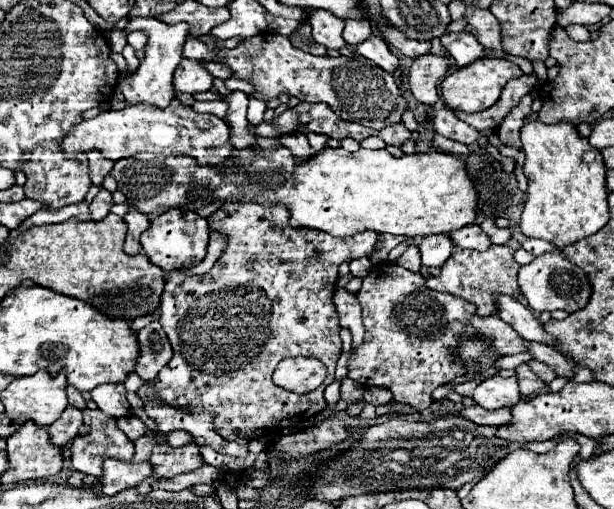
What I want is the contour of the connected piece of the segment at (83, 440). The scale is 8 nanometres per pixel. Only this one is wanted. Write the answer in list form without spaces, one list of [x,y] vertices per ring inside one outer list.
[[[85,409],[85,425],[89,427],[87,435],[79,435],[71,445],[71,463],[75,471],[101,477],[103,461],[113,457],[119,461],[133,459],[133,443],[117,427],[113,417],[107,417],[103,411]]]

